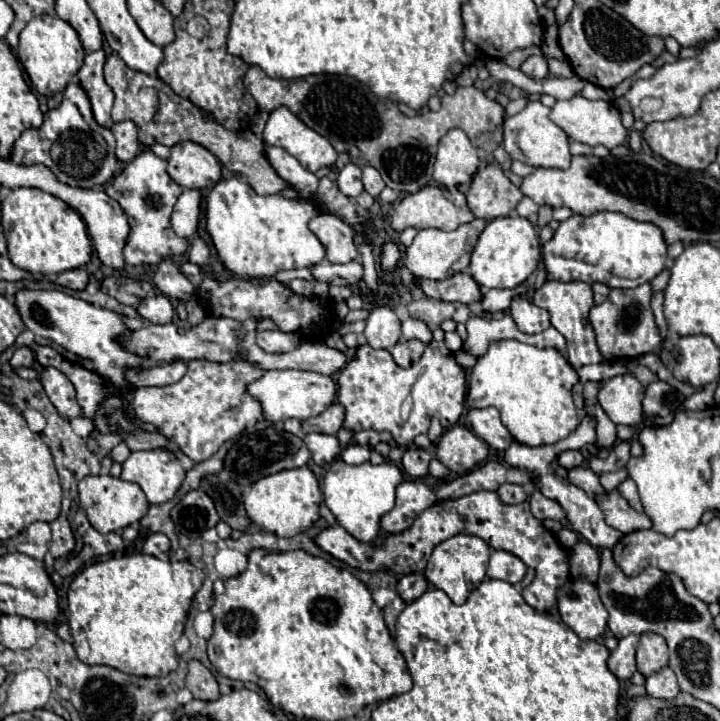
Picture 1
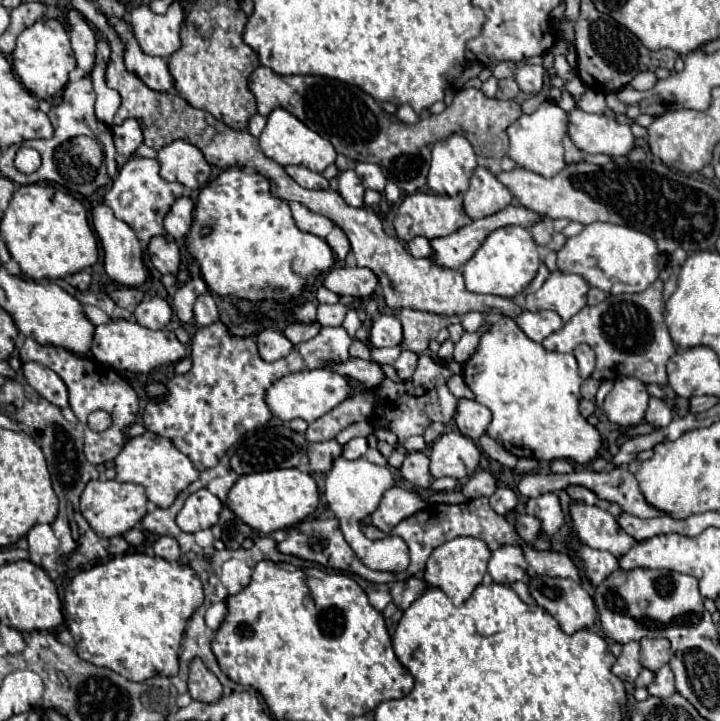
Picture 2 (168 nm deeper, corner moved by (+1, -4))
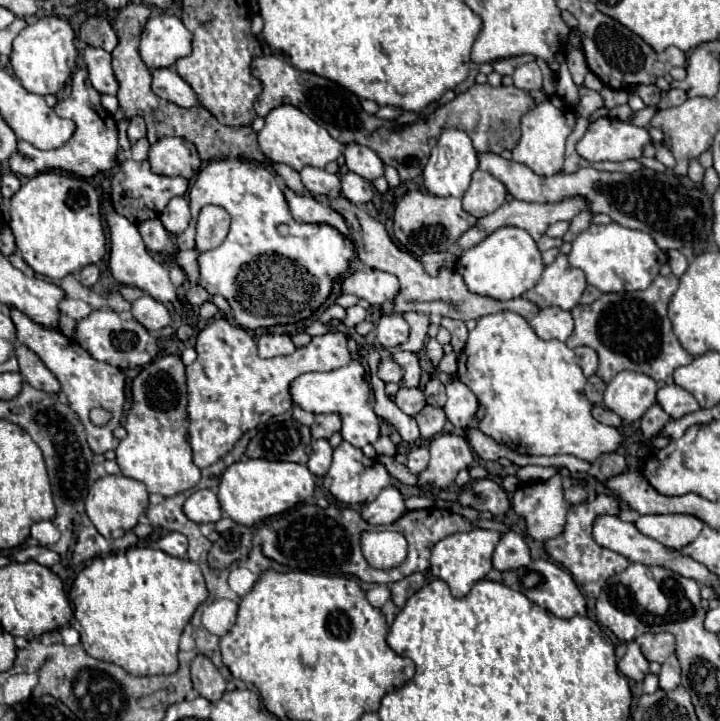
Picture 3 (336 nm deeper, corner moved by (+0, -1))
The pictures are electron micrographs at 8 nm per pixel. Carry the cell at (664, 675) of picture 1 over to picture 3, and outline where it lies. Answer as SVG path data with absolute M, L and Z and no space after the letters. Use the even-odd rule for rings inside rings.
M672 654L662 664L662 670L660 670L658 678L660 678L660 688L662 690L674 690L680 684L680 662L678 662L676 654Z

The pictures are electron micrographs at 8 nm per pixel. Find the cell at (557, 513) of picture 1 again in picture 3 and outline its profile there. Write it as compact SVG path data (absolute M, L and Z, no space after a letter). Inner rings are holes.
M554 474L546 482L524 482L512 496L512 508L526 520L534 540L550 540L562 534L570 508L562 496L562 478Z

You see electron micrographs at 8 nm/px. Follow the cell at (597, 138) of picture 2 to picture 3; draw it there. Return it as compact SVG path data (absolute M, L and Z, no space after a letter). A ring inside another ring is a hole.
M600 118L592 122L584 134L584 138L578 142L576 150L578 154L588 162L622 162L622 160L638 160L642 156L644 146L650 144L650 134L646 128L616 120L616 118Z

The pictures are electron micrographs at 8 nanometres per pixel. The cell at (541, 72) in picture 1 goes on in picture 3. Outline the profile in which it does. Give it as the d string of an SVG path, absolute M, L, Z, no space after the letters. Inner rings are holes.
M536 62L522 64L520 68L516 68L512 78L514 78L514 86L520 88L520 90L532 92L532 90L540 90L542 88L542 72L540 72Z

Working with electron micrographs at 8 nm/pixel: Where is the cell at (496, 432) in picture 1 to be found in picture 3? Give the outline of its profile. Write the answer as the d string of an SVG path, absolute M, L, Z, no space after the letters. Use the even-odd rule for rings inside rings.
M452 378L446 384L446 406L444 412L448 416L448 420L456 426L456 428L466 428L472 420L472 416L478 410L478 400L472 394L472 390L468 390L468 386L464 386L458 378Z

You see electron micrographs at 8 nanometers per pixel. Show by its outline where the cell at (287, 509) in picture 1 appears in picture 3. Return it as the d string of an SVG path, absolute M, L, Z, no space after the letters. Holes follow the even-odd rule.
M238 460L230 464L218 484L218 500L222 510L238 524L244 526L256 526L264 518L270 518L274 514L280 514L288 508L292 508L298 502L304 502L312 498L314 494L314 476L304 464L294 462L276 462L276 460Z

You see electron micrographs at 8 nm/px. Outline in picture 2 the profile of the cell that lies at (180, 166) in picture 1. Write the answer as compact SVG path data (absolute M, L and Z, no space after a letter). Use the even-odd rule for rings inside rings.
M187 141L165 145L159 151L157 161L165 181L177 181L187 189L203 189L211 175L211 165L205 161L203 153Z

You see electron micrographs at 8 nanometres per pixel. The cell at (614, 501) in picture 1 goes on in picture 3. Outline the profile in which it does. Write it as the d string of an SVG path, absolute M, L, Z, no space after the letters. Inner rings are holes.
M666 514L666 516L640 516L636 528L670 548L684 548L696 540L704 522L688 514Z

